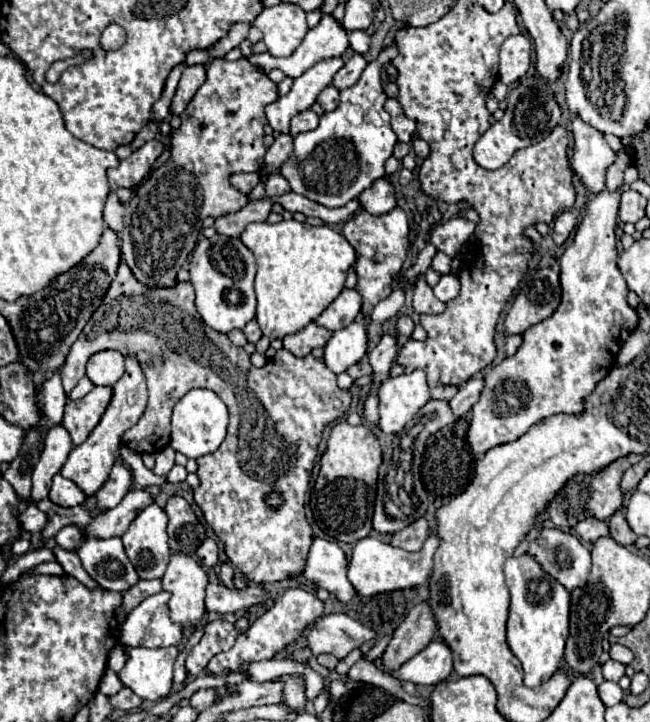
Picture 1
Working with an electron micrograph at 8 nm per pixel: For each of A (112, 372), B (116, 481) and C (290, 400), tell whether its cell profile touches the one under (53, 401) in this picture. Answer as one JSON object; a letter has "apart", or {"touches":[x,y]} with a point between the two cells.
{"A":"apart","B":"apart","C":{"touches":[61,382]}}

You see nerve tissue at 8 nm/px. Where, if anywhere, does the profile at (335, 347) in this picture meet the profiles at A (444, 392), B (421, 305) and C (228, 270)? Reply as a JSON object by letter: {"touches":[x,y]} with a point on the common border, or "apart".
{"A":"apart","B":"apart","C":"apart"}

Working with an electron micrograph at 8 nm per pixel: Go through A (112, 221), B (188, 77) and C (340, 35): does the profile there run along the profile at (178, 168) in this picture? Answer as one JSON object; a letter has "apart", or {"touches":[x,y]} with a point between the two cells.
{"A":{"touches":[122,218]},"B":{"touches":[195,91]},"C":{"touches":[256,66]}}

